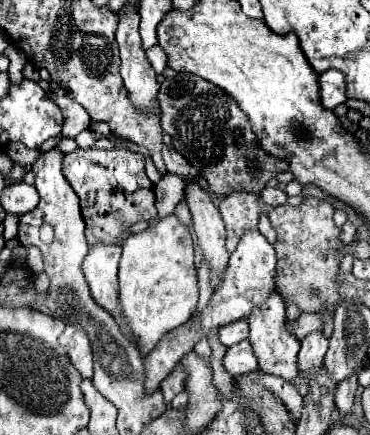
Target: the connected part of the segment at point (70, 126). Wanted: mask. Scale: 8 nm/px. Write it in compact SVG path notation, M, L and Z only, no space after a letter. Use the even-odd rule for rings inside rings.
M61 95L61 97L55 97L55 103L59 105L59 109L65 117L63 131L61 131L63 137L77 137L81 131L89 129L91 119L77 101L73 101L69 95Z

